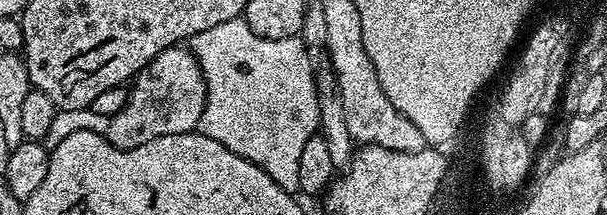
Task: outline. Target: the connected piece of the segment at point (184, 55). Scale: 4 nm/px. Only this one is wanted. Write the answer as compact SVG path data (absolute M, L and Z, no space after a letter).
M175 47L157 53L150 64L133 78L126 106L106 122L104 136L117 149L140 147L164 135L180 135L197 130L202 109L206 106L206 80L194 54L186 47Z

